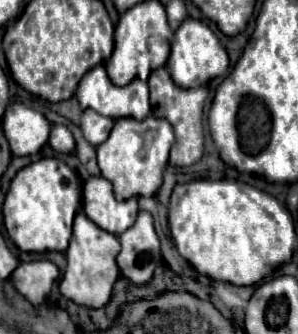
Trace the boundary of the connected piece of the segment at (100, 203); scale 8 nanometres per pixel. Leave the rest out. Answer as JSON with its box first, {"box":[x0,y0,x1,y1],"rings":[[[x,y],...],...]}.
{"box":[83,177,139,235],"rings":[[[91,177],[83,187],[83,211],[103,231],[121,235],[139,213],[137,197],[117,201],[113,197],[111,183],[103,177]]]}

